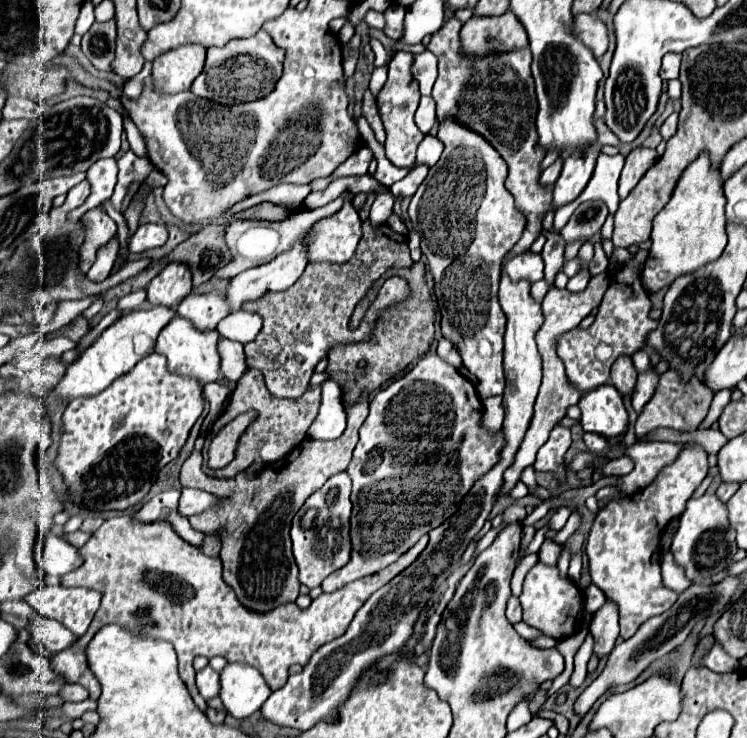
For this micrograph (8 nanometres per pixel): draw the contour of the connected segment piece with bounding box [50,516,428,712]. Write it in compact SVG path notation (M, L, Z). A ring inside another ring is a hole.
M116 516L106 520L80 548L82 566L62 576L62 586L86 586L102 594L102 608L96 612L88 632L80 636L70 648L50 658L54 674L66 682L76 682L90 692L90 700L98 700L98 680L92 676L84 648L90 638L104 624L118 624L132 634L144 634L150 638L168 640L178 654L178 672L186 685L194 704L206 712L208 704L200 695L193 668L194 656L224 656L228 662L250 664L268 682L272 690L278 690L288 680L288 668L292 664L306 666L312 652L332 642L346 632L350 620L358 608L404 568L408 568L418 554L426 548L428 536L422 536L408 552L404 552L390 568L374 576L350 582L332 594L320 594L308 608L300 608L296 602L280 604L270 612L250 612L250 608L238 604L234 590L222 580L220 558L210 558L184 542L168 522L136 524L130 516Z

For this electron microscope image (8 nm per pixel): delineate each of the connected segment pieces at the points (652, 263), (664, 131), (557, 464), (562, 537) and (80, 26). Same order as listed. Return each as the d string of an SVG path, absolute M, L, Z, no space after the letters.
M700 154L680 176L670 202L656 214L652 226L652 248L642 270L642 284L648 292L668 288L678 276L696 272L698 268L720 258L726 246L724 192L718 170L710 168L708 154Z
M674 110L674 112L666 118L666 122L662 124L662 128L660 128L660 134L662 134L664 140L668 140L668 138L674 136L674 132L676 132L676 122L678 122L678 110Z
M556 426L548 438L548 442L538 450L534 468L536 470L544 470L544 472L552 472L554 476L566 476L566 464L564 464L564 456L568 452L572 444L570 438L570 428L564 426Z
M574 510L572 514L570 514L570 518L568 518L568 522L566 522L566 526L554 536L554 540L558 542L558 544L564 544L578 528L580 528L580 520L582 520L582 514L578 512L578 510Z
M86 2L82 6L82 12L78 16L78 22L76 22L76 34L84 34L90 30L90 26L94 24L94 4L92 2Z

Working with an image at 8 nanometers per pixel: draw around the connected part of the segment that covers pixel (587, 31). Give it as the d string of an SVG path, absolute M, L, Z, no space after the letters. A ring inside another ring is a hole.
M592 14L574 16L574 34L584 44L588 44L588 48L594 52L596 60L602 58L602 54L608 48L608 30L598 16L592 16Z

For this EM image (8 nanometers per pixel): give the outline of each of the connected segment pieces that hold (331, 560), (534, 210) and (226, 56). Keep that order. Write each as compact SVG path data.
M340 472L316 490L292 520L292 552L300 568L300 582L308 588L320 586L326 576L350 560L350 476Z
M452 16L430 40L428 50L438 58L438 80L432 90L432 98L436 100L436 114L438 120L444 116L454 116L458 122L470 126L478 134L482 134L500 156L508 162L508 180L506 188L512 192L516 200L516 208L526 216L528 224L512 248L512 252L524 252L542 232L542 216L552 208L552 186L540 186L540 162L546 154L542 146L538 146L536 134L536 94L534 94L534 80L530 72L532 54L530 48L520 48L514 52L504 52L498 56L488 56L482 60L472 60L460 56L460 32L462 24Z
M260 30L252 38L244 40L232 40L224 48L208 48L208 58L202 74L194 80L192 92L200 98L208 98L220 104L242 104L242 102L254 102L258 98L264 98L276 88L278 78L282 78L284 72L284 50L274 44L274 40Z

